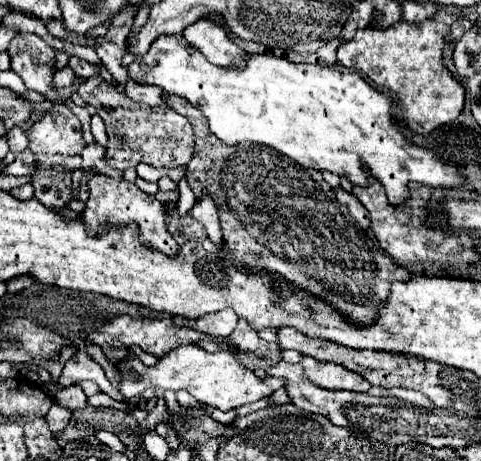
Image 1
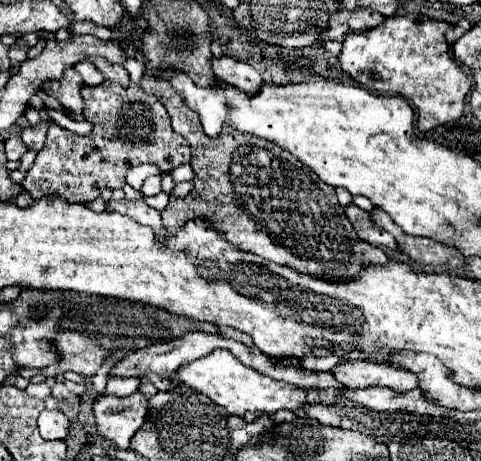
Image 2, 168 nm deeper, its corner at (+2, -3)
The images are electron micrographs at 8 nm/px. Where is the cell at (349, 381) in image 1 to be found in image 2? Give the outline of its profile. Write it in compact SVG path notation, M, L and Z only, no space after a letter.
M341 363L333 369L335 379L349 389L367 387L389 387L395 393L407 393L419 385L417 375L401 367L379 365L379 363Z

